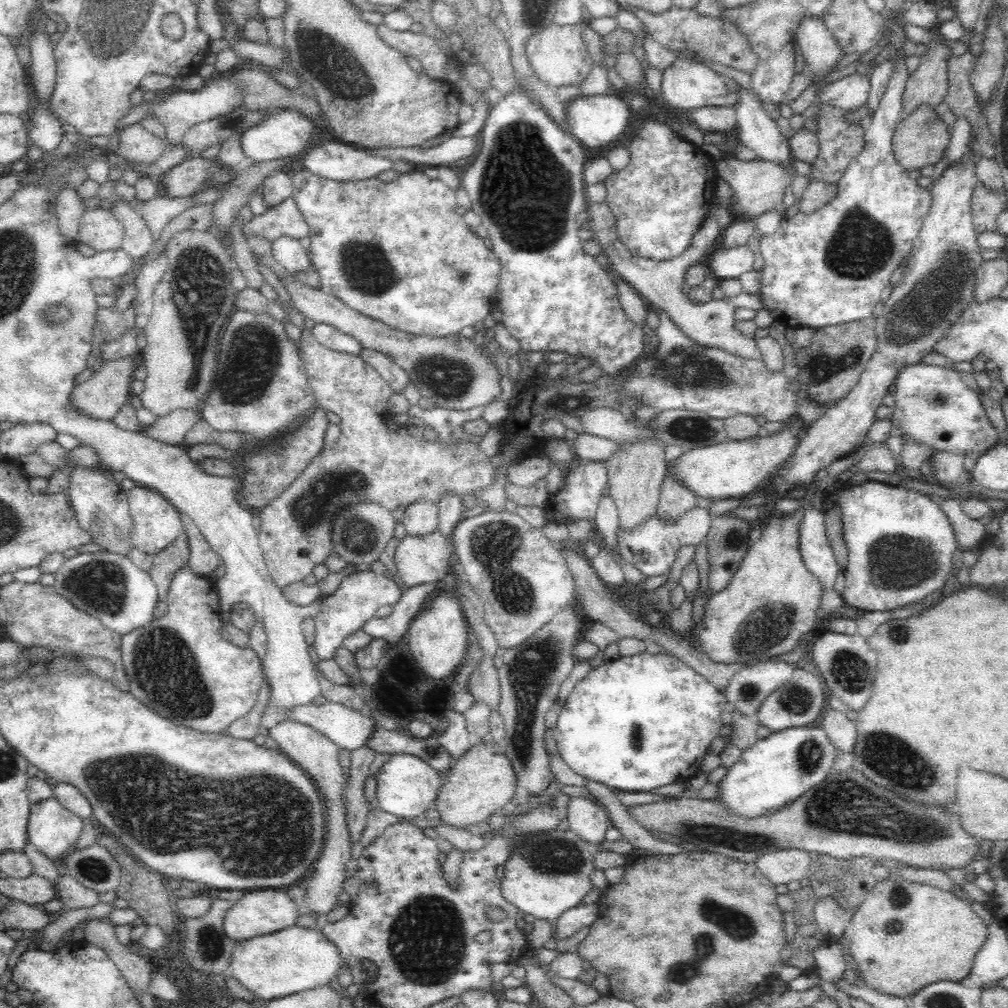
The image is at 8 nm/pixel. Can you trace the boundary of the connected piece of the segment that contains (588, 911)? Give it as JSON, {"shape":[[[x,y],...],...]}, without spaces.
{"shape":[[[597,904],[572,906],[557,918],[553,928],[553,936],[556,940],[570,938],[582,926],[590,926],[599,917]]]}

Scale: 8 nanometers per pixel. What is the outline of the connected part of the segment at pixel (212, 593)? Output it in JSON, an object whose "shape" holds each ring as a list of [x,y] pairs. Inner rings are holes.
{"shape":[[[187,564],[172,576],[165,602],[167,612],[159,620],[121,636],[120,661],[129,682],[128,691],[150,710],[180,726],[203,733],[225,733],[227,726],[246,716],[258,700],[264,678],[258,655],[250,647],[238,647],[224,640],[216,585],[210,578],[196,574]]]}

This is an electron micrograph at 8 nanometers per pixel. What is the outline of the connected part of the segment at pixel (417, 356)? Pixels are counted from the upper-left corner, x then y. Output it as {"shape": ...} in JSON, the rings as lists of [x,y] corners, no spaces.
{"shape":[[[278,276],[278,279],[292,305],[305,316],[308,324],[326,323],[335,326],[340,332],[360,342],[363,348],[388,355],[408,374],[410,382],[420,391],[422,398],[433,400],[436,407],[466,412],[488,405],[491,400],[500,397],[501,375],[489,356],[482,352],[482,348],[472,344],[472,340],[460,338],[457,334],[446,338],[431,338],[394,330],[378,320],[358,313],[335,296],[300,282],[296,276]]]}

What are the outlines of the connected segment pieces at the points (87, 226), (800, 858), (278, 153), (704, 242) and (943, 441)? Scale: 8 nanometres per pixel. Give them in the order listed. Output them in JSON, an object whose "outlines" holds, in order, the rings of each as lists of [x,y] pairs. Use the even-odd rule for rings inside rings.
{"outlines":[[[[106,205],[85,209],[80,219],[78,242],[91,246],[97,254],[121,248],[122,223],[110,213]]],[[[778,850],[762,854],[754,862],[775,886],[788,885],[805,882],[811,857],[802,850]]],[[[288,110],[272,113],[263,118],[256,126],[246,129],[240,136],[244,155],[256,162],[266,162],[276,158],[294,157],[302,151],[316,132],[316,120],[301,111]]],[[[604,201],[600,204],[588,204],[590,229],[593,232],[593,240],[601,246],[602,256],[606,256],[611,273],[622,277],[633,289],[636,289],[649,303],[650,307],[657,307],[668,313],[668,316],[679,326],[679,329],[690,337],[692,341],[706,347],[714,347],[726,350],[730,354],[741,358],[752,360],[762,359],[762,353],[757,348],[755,340],[750,335],[742,335],[734,328],[734,308],[758,309],[763,306],[761,293],[740,293],[730,297],[727,302],[723,299],[713,299],[704,304],[692,303],[682,291],[682,283],[689,266],[700,263],[706,256],[706,251],[714,247],[716,238],[720,236],[721,230],[715,219],[706,217],[702,226],[694,233],[690,246],[680,255],[665,261],[655,261],[641,257],[630,251],[619,238],[617,231],[617,217]]],[[[916,364],[900,370],[895,381],[895,404],[889,437],[884,445],[898,458],[904,443],[922,443],[932,452],[980,456],[999,442],[996,427],[988,419],[978,394],[960,379],[958,371]]]]}

